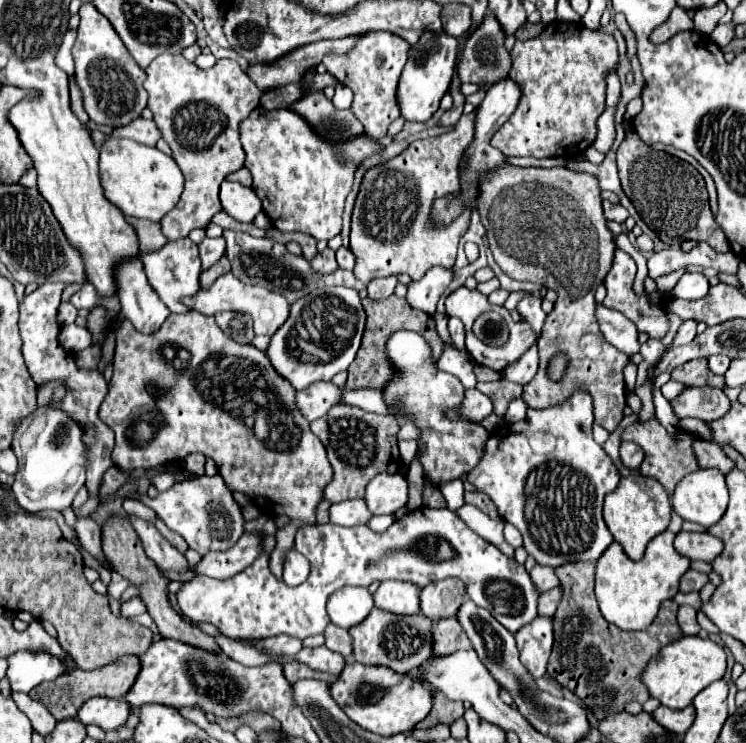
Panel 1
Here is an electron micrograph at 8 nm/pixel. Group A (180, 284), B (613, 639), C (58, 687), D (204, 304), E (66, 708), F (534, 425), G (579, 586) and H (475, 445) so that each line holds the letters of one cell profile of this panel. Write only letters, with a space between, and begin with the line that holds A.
A
B G
C E
D
F
H

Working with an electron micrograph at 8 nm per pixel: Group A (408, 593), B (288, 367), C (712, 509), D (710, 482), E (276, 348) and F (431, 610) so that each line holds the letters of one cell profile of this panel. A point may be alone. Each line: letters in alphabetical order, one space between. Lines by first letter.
A
B E
C D
F

